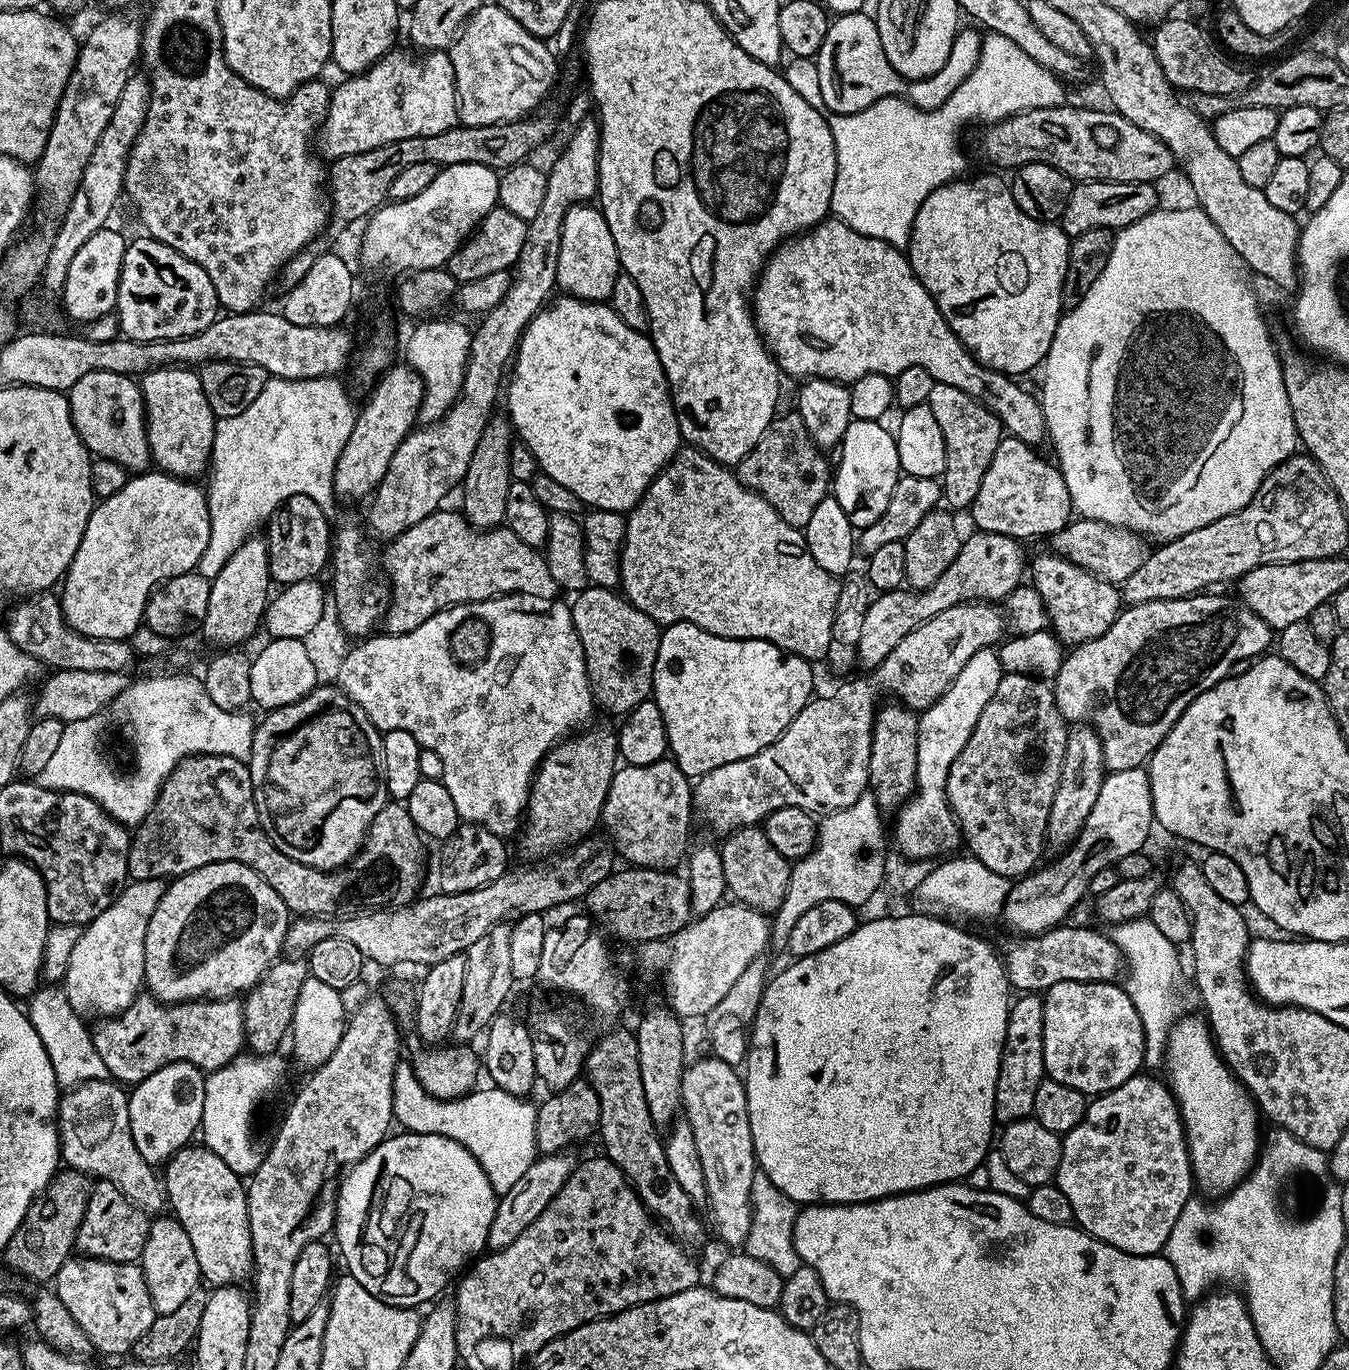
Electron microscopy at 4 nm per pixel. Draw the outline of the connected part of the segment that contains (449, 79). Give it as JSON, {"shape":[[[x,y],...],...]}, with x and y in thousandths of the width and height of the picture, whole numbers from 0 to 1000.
{"shape":[[[317,36],[314,39],[302,38],[287,38],[271,52],[259,55],[250,64],[245,65],[243,82],[236,94],[236,111],[238,115],[248,118],[254,114],[268,112],[271,109],[286,107],[289,104],[295,104],[298,101],[328,98],[328,95],[339,93],[341,81],[338,77],[337,48],[331,37]]]}

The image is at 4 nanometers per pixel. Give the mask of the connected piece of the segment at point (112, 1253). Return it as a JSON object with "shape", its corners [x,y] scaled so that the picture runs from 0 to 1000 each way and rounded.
{"shape":[[[76,861],[67,865],[65,880],[59,897],[56,899],[55,908],[62,916],[67,917],[69,920],[96,923],[104,919],[104,913],[110,903],[110,893],[110,885],[101,881],[81,861]]]}

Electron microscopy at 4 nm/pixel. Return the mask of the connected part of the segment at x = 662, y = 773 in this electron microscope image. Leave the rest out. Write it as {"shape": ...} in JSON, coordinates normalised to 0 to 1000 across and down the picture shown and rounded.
{"shape":[[[493,553],[482,559],[470,559],[463,558],[457,560],[454,566],[454,570],[449,580],[448,591],[445,593],[446,604],[448,604],[450,612],[455,617],[456,621],[463,625],[465,630],[468,632],[498,635],[501,630],[508,627],[511,621],[510,604],[514,599],[513,589],[513,576],[511,567],[501,558],[500,555]]]}

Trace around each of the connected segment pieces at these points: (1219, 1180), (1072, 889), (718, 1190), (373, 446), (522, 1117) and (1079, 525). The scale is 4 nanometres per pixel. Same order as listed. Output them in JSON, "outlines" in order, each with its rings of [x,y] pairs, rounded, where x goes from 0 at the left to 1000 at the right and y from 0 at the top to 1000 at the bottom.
{"outlines":[[[[884,741],[872,745],[867,752],[861,777],[864,780],[866,779],[864,791],[875,807],[886,864],[895,870],[907,872],[928,855],[933,846],[936,838],[936,815],[925,795],[908,777],[898,751],[889,741]]],[[[846,559],[838,562],[829,562],[821,564],[817,571],[817,577],[814,577],[814,585],[811,585],[811,591],[808,591],[808,597],[805,597],[803,606],[798,612],[797,616],[790,622],[785,623],[783,628],[778,634],[769,633],[762,637],[761,639],[754,642],[747,649],[747,658],[744,659],[744,668],[747,669],[747,674],[750,677],[757,677],[755,680],[759,682],[770,682],[775,680],[775,674],[769,666],[762,666],[762,660],[759,657],[777,657],[777,674],[786,676],[795,666],[795,662],[800,658],[803,654],[807,653],[807,645],[814,635],[824,634],[827,631],[835,623],[841,623],[849,618],[851,609],[855,605],[855,596],[854,594],[854,577],[852,577],[852,568],[850,560]]],[[[523,769],[508,779],[504,788],[504,805],[506,815],[511,819],[511,825],[514,825],[514,834],[517,836],[517,845],[520,845],[520,854],[525,862],[524,884],[528,884],[528,893],[537,908],[551,909],[554,907],[557,895],[557,866],[562,855],[560,840],[556,828],[556,816],[553,807],[553,796],[549,783],[545,779],[534,774],[529,769]]],[[[291,266],[280,277],[280,280],[270,298],[265,301],[264,308],[256,321],[248,346],[248,361],[252,364],[272,364],[277,361],[283,349],[288,345],[289,336],[297,323],[306,315],[312,293],[314,292],[314,280],[305,266]]],[[[294,776],[292,784],[292,801],[291,813],[297,824],[313,828],[325,828],[337,831],[360,854],[365,869],[373,872],[393,854],[399,845],[397,836],[397,810],[398,807],[391,806],[391,802],[378,799],[367,793],[354,793],[348,799],[335,803],[324,803],[311,791],[306,777]]],[[[795,379],[787,387],[784,387],[778,393],[779,402],[784,406],[789,406],[793,410],[802,413],[809,420],[818,423],[821,426],[832,428],[835,422],[847,413],[851,406],[852,401],[845,398],[846,392],[841,388],[835,388],[833,385],[823,384],[820,381],[813,380]]]]}

